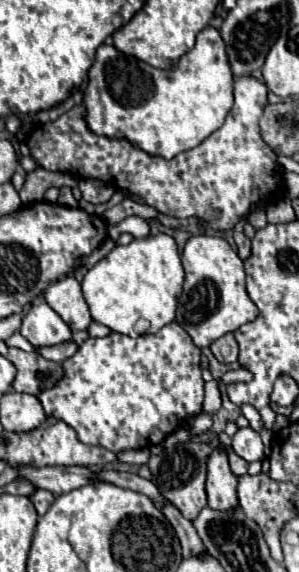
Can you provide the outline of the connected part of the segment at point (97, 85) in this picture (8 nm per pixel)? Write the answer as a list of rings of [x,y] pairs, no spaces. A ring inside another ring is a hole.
[[[204,28],[192,50],[188,50],[176,66],[158,70],[134,56],[126,56],[112,44],[102,44],[96,52],[96,60],[88,72],[88,88],[82,98],[88,128],[106,138],[124,138],[134,148],[148,152],[150,156],[162,156],[172,160],[176,154],[190,150],[204,142],[214,130],[224,124],[226,114],[232,108],[232,84],[234,76],[228,66],[224,42],[216,28]]]

